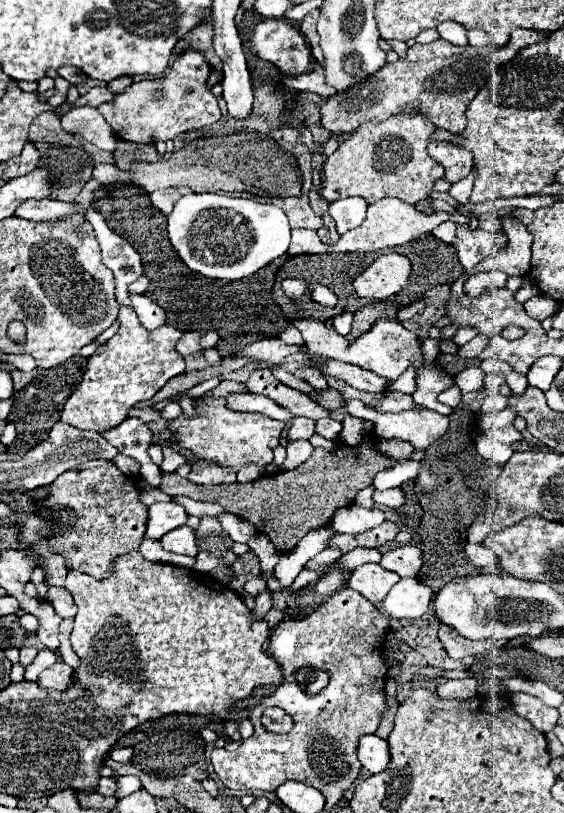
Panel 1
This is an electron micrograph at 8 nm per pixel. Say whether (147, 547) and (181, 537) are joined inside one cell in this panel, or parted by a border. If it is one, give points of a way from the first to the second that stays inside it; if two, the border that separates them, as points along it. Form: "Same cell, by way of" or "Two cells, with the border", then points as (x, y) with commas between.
Two cells, with the border (160, 541), (162, 548), (164, 548), (164, 550), (167, 550), (168, 552), (179, 555), (186, 555), (189, 557), (195, 557)

